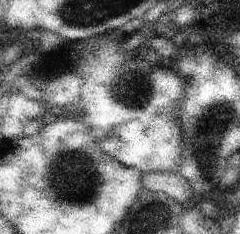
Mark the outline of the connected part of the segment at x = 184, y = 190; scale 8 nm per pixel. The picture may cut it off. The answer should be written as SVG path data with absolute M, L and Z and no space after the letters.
M157 171L142 174L142 185L153 192L163 191L176 200L184 209L196 202L193 189L180 172Z

